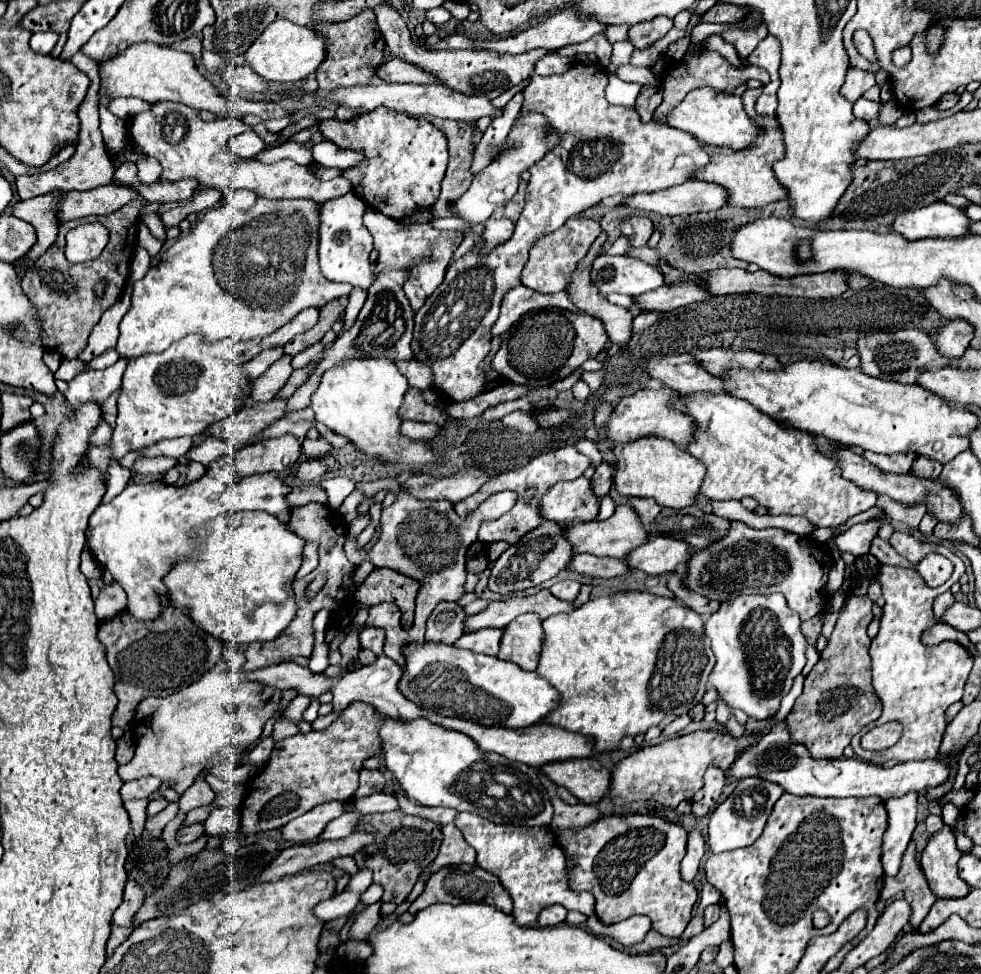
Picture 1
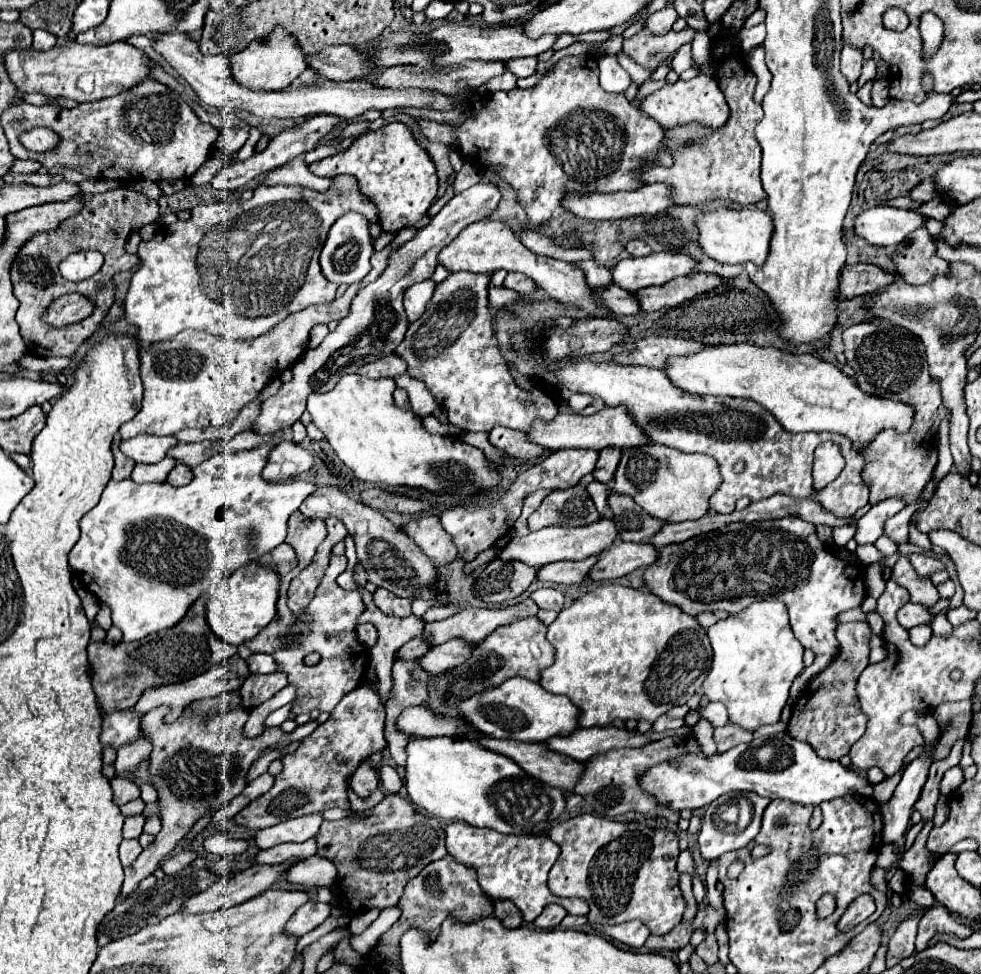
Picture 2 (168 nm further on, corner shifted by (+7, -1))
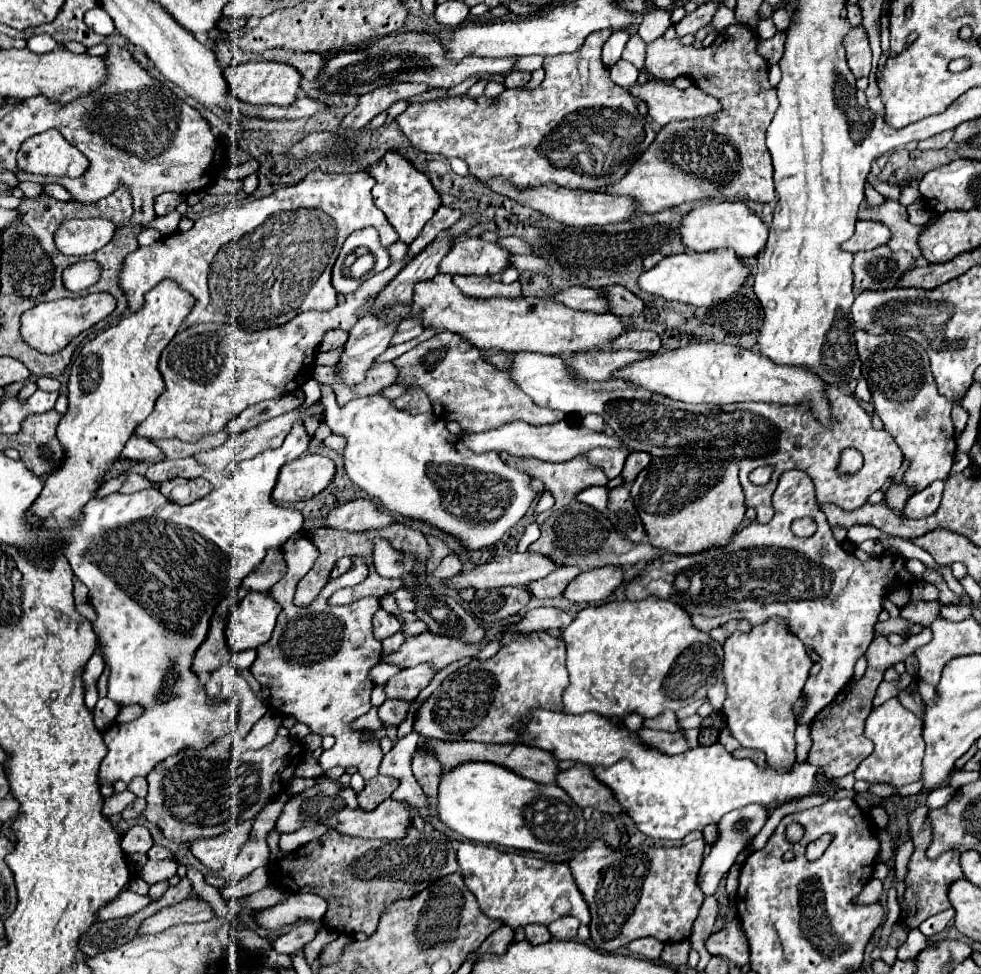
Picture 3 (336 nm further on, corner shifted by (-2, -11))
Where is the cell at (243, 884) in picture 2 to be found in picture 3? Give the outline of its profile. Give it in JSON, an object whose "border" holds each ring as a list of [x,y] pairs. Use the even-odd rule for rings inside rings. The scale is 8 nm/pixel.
{"border":[[[192,896],[192,898],[188,898],[176,906],[162,908],[160,912],[156,912],[148,920],[144,920],[144,924],[140,926],[140,934],[158,934],[158,932],[162,932],[170,926],[176,926],[176,924],[206,922],[206,920],[212,920],[214,916],[216,914],[206,900]]]}

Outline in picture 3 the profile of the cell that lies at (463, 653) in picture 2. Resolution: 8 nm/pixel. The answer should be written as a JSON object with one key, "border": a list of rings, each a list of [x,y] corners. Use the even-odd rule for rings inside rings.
{"border":[[[420,664],[408,670],[402,670],[396,678],[390,678],[386,682],[386,696],[388,698],[402,698],[402,700],[416,700],[420,690],[424,690],[432,678],[436,676],[436,670],[432,664]]]}

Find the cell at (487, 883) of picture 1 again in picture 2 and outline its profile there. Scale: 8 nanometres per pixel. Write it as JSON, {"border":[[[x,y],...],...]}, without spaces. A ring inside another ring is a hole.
{"border":[[[509,900],[495,902],[495,918],[499,918],[503,922],[503,926],[507,926],[507,928],[521,928],[523,926],[521,912]]]}

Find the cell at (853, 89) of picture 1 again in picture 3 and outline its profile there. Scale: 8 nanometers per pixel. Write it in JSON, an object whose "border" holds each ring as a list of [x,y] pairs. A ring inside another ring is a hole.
{"border":[[[860,26],[854,28],[854,30],[844,38],[844,48],[846,48],[848,66],[850,66],[852,74],[854,74],[856,78],[868,76],[868,74],[870,74],[872,52],[870,52],[868,36],[864,34],[864,30],[862,30]]]}

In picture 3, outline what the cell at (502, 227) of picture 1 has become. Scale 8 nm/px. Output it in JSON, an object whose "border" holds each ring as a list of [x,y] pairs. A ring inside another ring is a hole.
{"border":[[[462,236],[456,240],[454,248],[440,262],[440,272],[446,274],[474,274],[474,276],[494,276],[502,274],[512,266],[512,252],[502,248],[498,242],[486,242],[482,238]]]}

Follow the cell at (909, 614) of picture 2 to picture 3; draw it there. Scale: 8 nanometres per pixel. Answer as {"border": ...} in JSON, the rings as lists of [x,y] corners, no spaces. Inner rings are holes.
{"border":[[[888,618],[886,622],[878,622],[878,624],[874,626],[874,634],[876,634],[876,636],[882,636],[882,632],[884,632],[884,634],[896,632],[896,634],[900,634],[900,636],[908,636],[908,634],[910,634],[910,626],[912,626],[912,622],[908,622],[908,620],[904,620],[904,618]]]}

